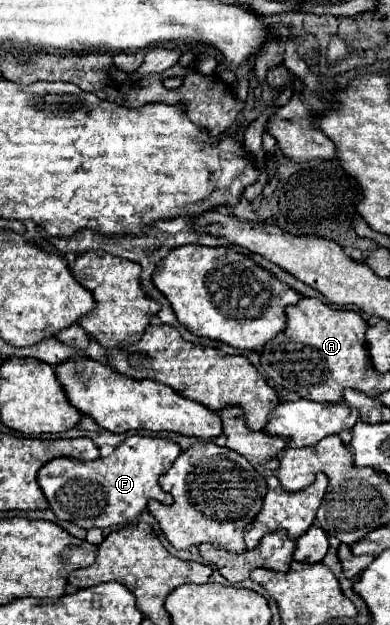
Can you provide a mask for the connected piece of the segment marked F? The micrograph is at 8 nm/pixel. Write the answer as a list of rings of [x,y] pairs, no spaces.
[[[134,435],[120,443],[106,459],[52,459],[38,471],[38,485],[46,495],[50,509],[62,521],[72,521],[84,529],[106,529],[114,525],[124,525],[130,519],[138,517],[146,509],[146,503],[150,499],[172,505],[172,497],[166,495],[166,491],[160,491],[158,479],[172,467],[180,451],[182,449],[170,439]]]

